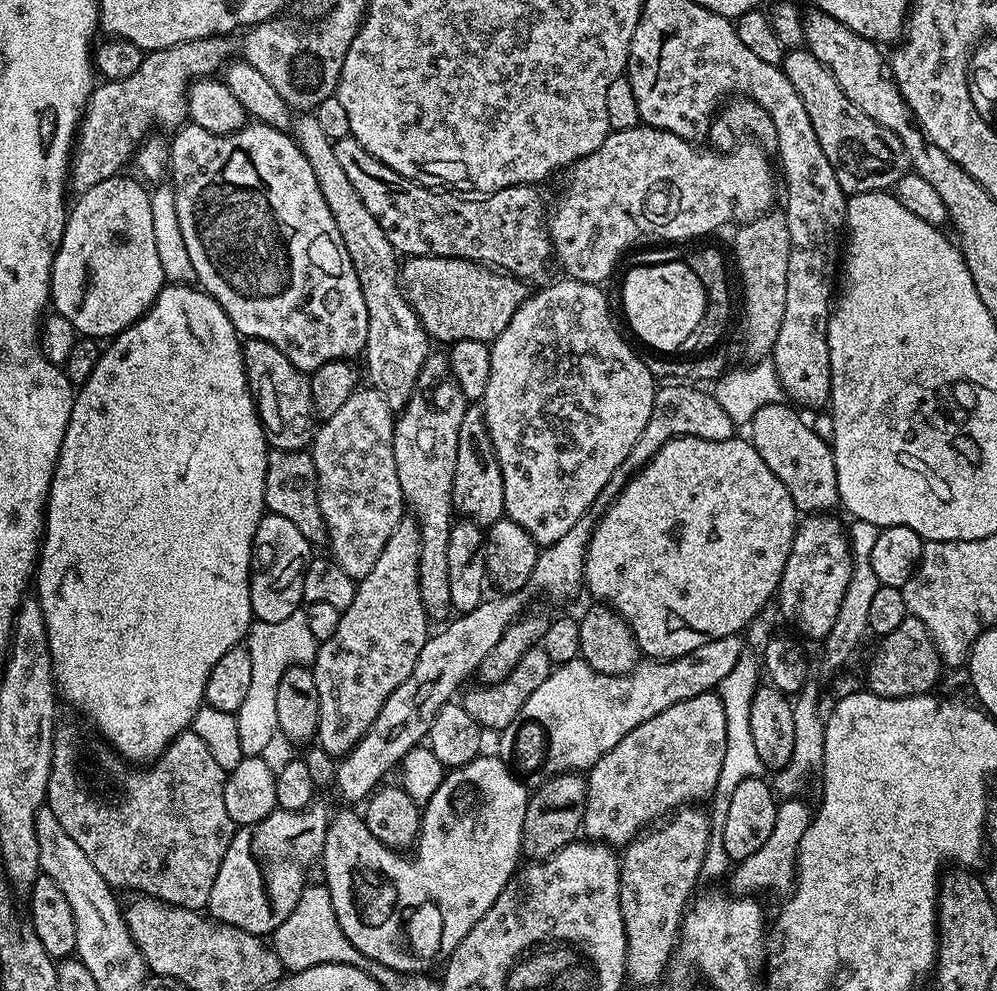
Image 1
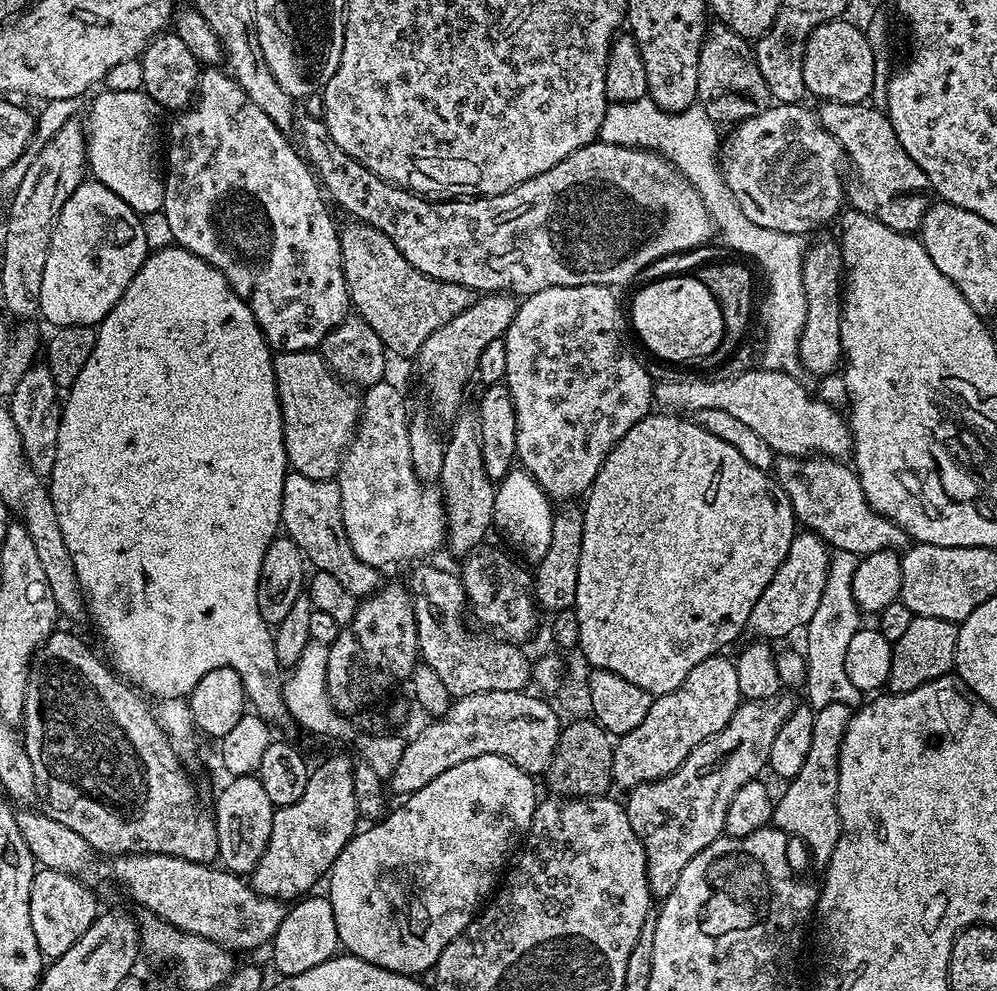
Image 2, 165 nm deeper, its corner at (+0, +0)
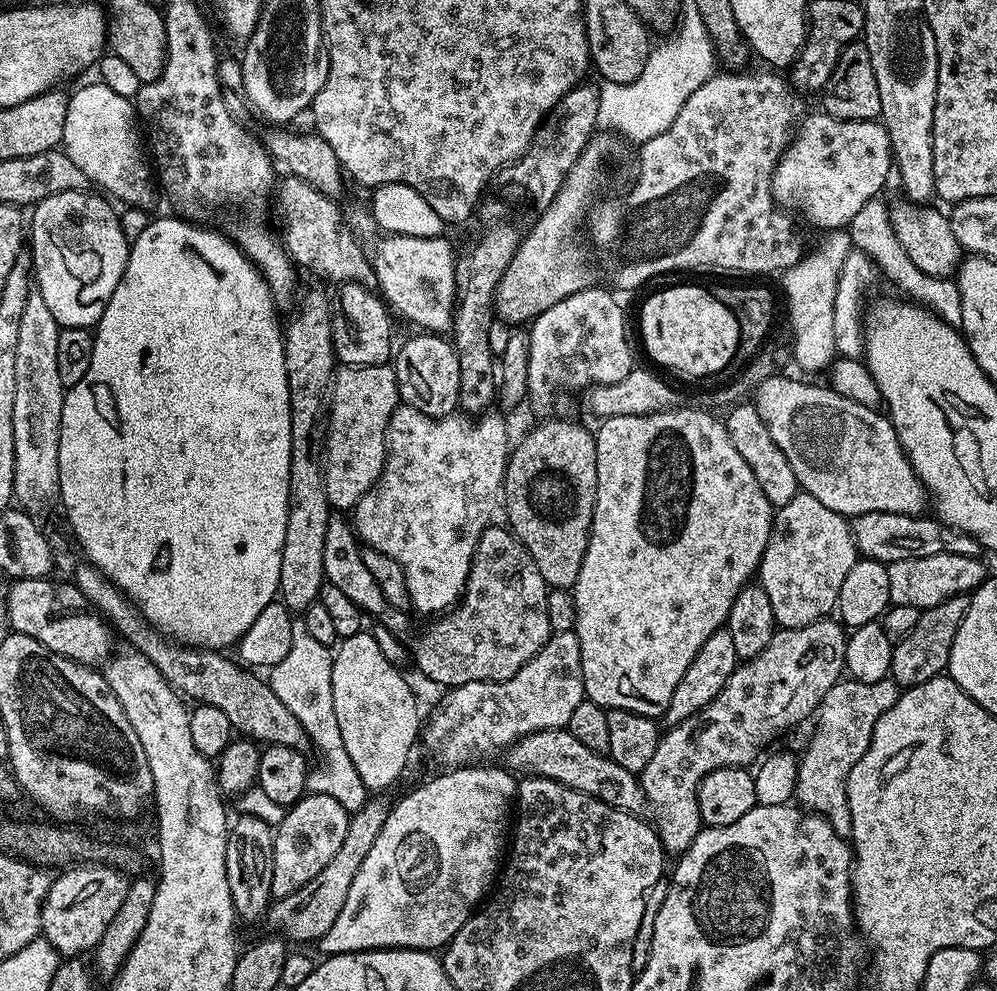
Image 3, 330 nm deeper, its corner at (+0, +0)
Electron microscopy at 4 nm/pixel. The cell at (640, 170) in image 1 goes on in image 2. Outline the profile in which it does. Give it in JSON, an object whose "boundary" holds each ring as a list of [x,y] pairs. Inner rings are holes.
{"boundary":[[[773,103],[771,108],[767,108],[762,114],[758,114],[749,120],[742,120],[731,129],[732,137],[725,139],[722,144],[722,171],[726,182],[732,191],[732,197],[738,202],[742,214],[754,222],[754,226],[766,226],[766,230],[778,230],[779,232],[799,232],[808,234],[811,228],[816,228],[819,224],[824,224],[827,220],[835,221],[841,211],[840,203],[843,205],[846,200],[846,184],[840,181],[840,160],[842,164],[842,153],[840,144],[830,133],[820,124],[820,117],[815,111],[804,108],[803,103],[798,104],[777,104]]]}

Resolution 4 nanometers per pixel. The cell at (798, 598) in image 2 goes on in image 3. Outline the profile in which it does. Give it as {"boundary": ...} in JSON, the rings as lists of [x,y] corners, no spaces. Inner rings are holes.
{"boundary":[[[803,490],[797,491],[794,498],[790,498],[790,502],[786,502],[786,506],[775,509],[774,519],[772,522],[772,533],[766,542],[766,550],[764,557],[758,569],[758,583],[762,590],[766,590],[766,598],[770,598],[770,606],[774,606],[774,618],[780,628],[801,628],[807,624],[813,624],[816,620],[823,620],[829,615],[828,612],[832,607],[834,609],[841,603],[841,592],[843,590],[843,582],[846,580],[850,568],[854,566],[858,559],[856,550],[856,539],[852,536],[852,525],[845,517],[839,516],[834,510],[830,510],[830,506],[822,506],[822,502],[818,502],[818,498],[814,498]]]}

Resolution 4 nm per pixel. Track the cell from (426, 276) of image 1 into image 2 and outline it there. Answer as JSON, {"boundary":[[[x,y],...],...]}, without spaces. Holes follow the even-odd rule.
{"boundary":[[[348,222],[338,233],[351,307],[376,331],[378,338],[382,338],[385,349],[393,357],[415,357],[422,342],[426,342],[434,330],[446,326],[450,318],[458,318],[462,310],[471,306],[474,299],[472,289],[422,274],[406,262],[382,230],[369,224]]]}

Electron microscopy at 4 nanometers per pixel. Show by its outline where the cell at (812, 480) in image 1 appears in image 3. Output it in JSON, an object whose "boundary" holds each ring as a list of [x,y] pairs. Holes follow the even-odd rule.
{"boundary":[[[871,512],[851,517],[852,536],[856,539],[857,553],[861,557],[868,557],[884,565],[906,562],[906,558],[930,558],[930,554],[981,555],[980,544],[973,536],[959,532],[957,528],[951,528],[939,518],[929,516],[928,514],[907,516],[889,512]]]}

